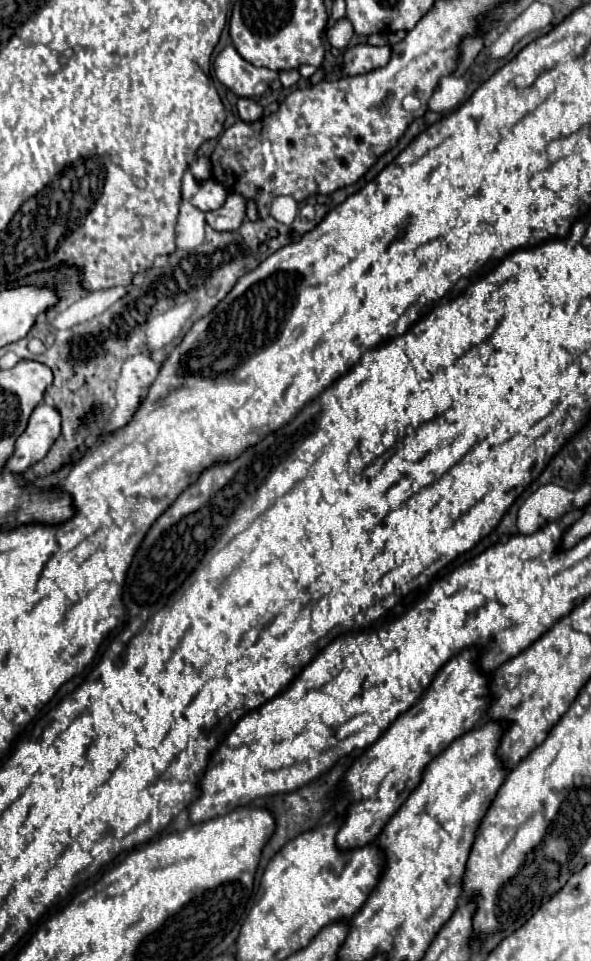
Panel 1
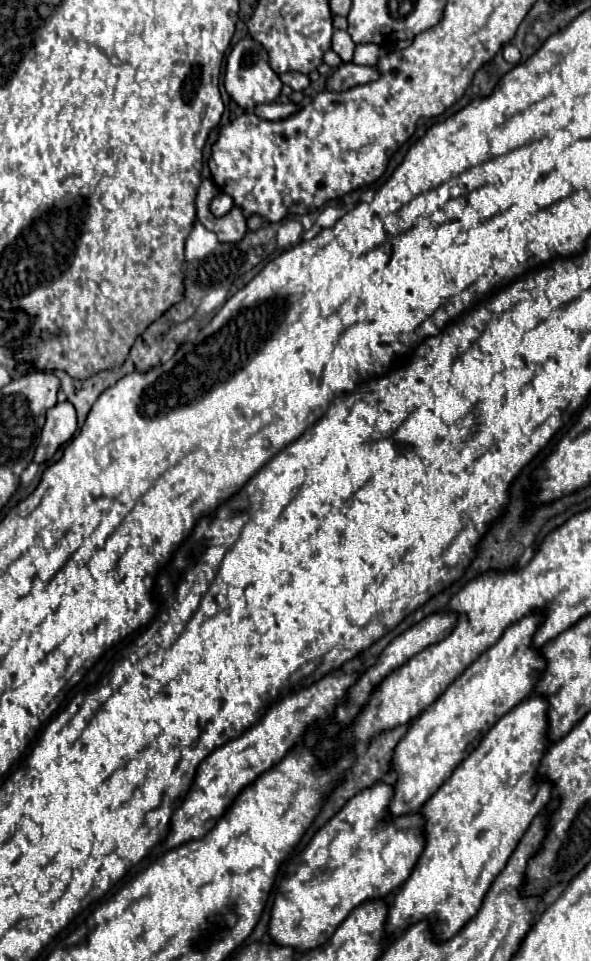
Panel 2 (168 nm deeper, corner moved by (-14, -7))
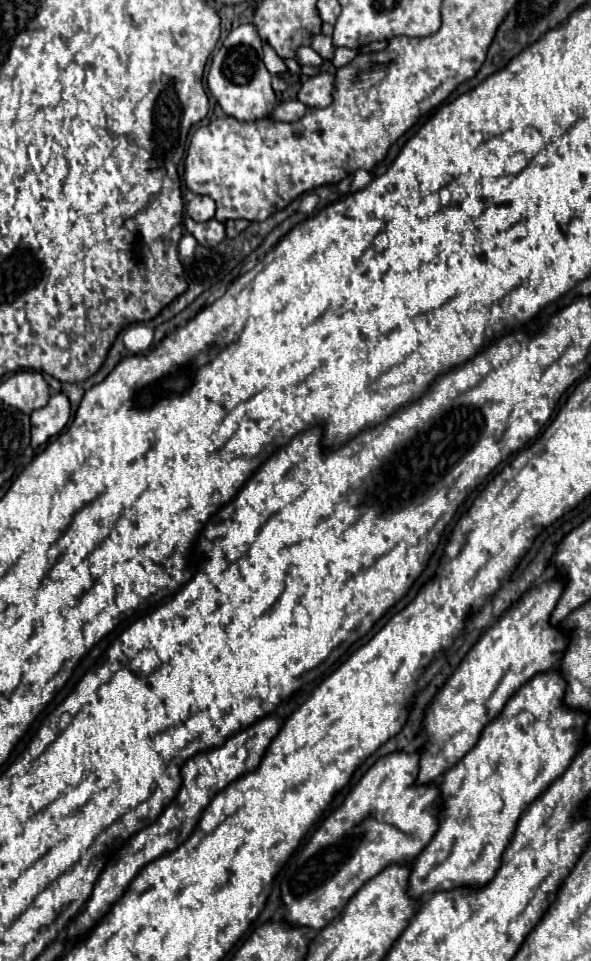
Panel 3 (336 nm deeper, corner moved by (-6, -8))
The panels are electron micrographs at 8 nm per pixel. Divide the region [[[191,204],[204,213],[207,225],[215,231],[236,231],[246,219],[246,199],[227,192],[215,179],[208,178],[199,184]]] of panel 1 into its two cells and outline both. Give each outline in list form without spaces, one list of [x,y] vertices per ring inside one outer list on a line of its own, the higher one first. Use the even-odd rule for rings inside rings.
[[[208,178],[199,184],[198,192],[191,197],[192,206],[203,213],[220,209],[227,199],[229,192],[215,179]]]
[[[229,193],[220,209],[204,213],[205,221],[215,231],[236,231],[246,219],[246,205],[244,197],[236,193]]]

